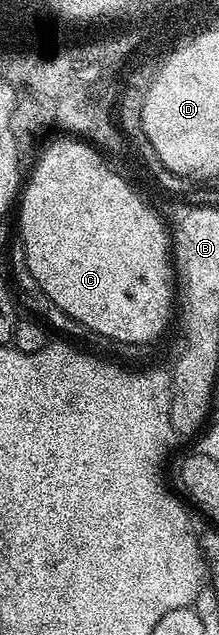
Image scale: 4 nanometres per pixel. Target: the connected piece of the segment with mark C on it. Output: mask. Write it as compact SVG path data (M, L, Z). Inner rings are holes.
M81 138L66 139L70 140L54 140L43 150L34 169L28 172L28 179L20 192L20 203L16 211L18 210L18 232L22 235L20 243L26 255L26 265L37 291L42 291L53 307L80 322L95 337L103 336L104 339L115 340L118 344L146 344L149 340L156 339L169 324L171 327L172 313L176 308L176 273L172 263L172 240L168 235L168 228L166 232L161 218L138 197L137 190L116 169L110 168L111 161L94 144Z

